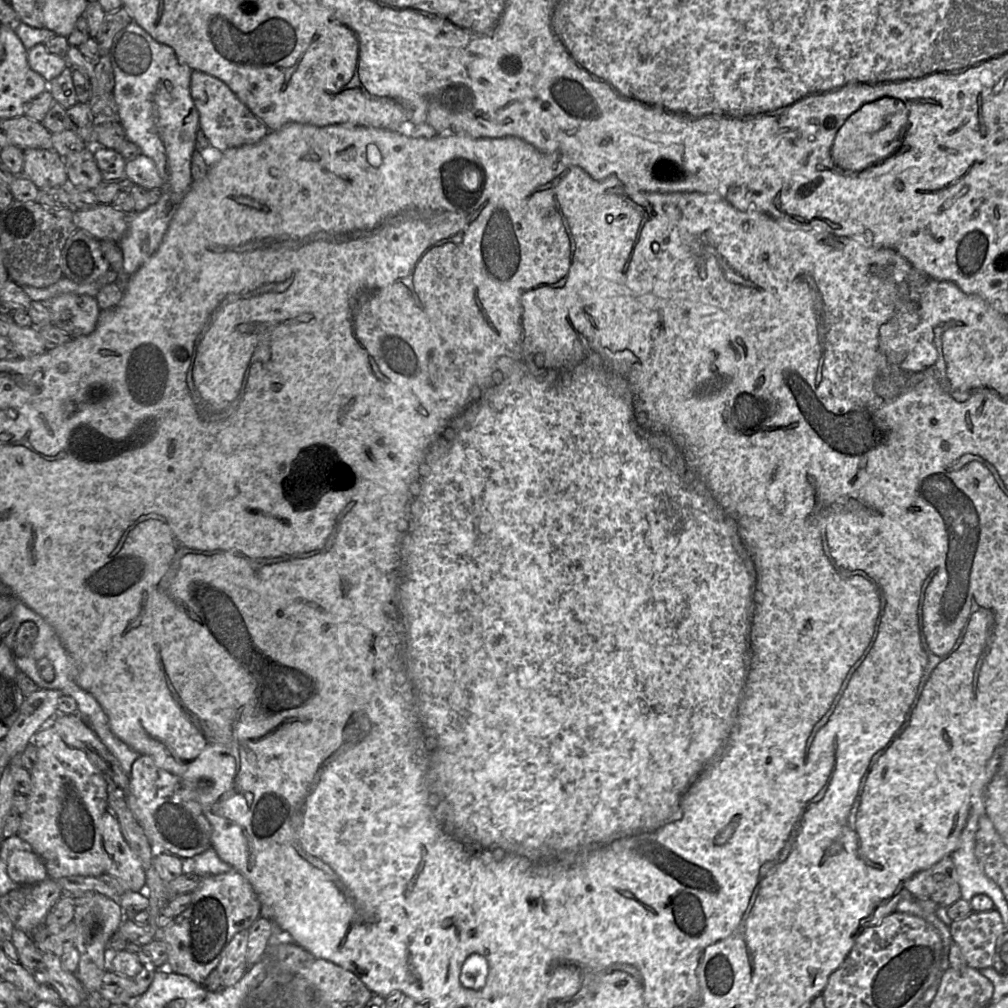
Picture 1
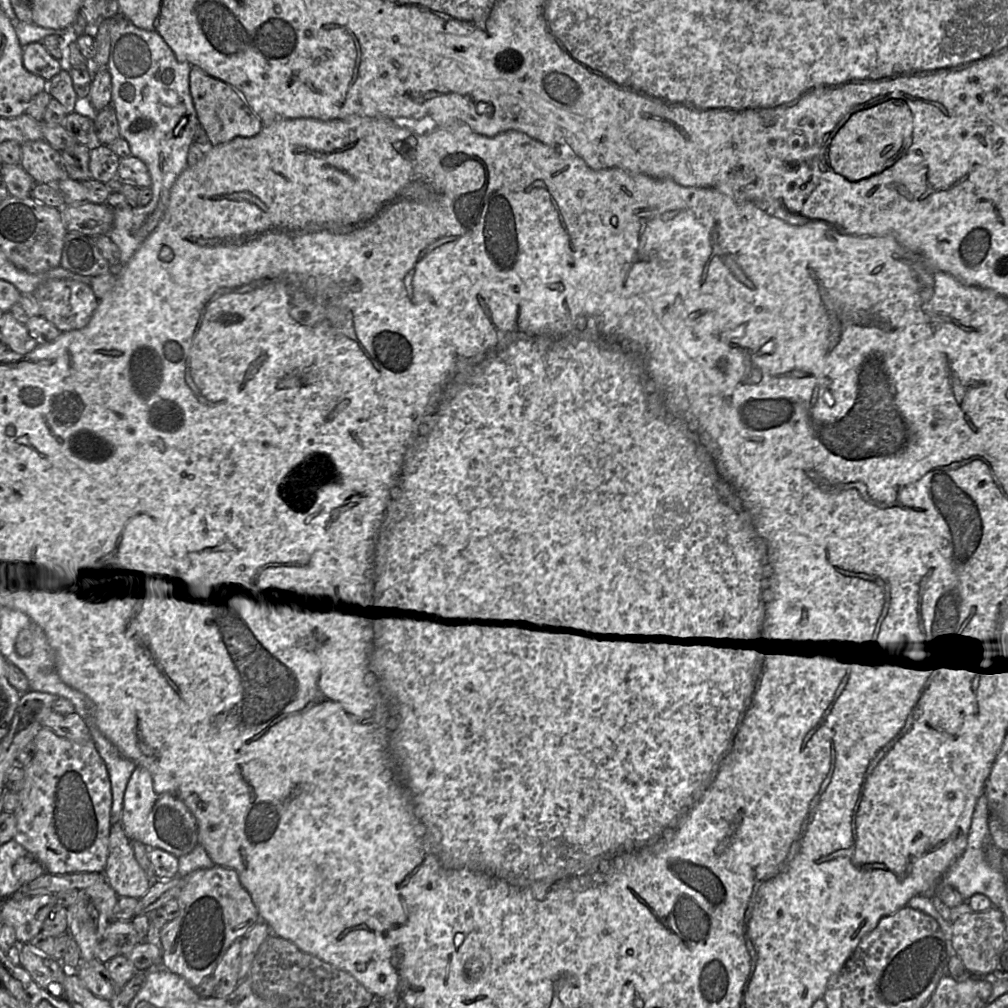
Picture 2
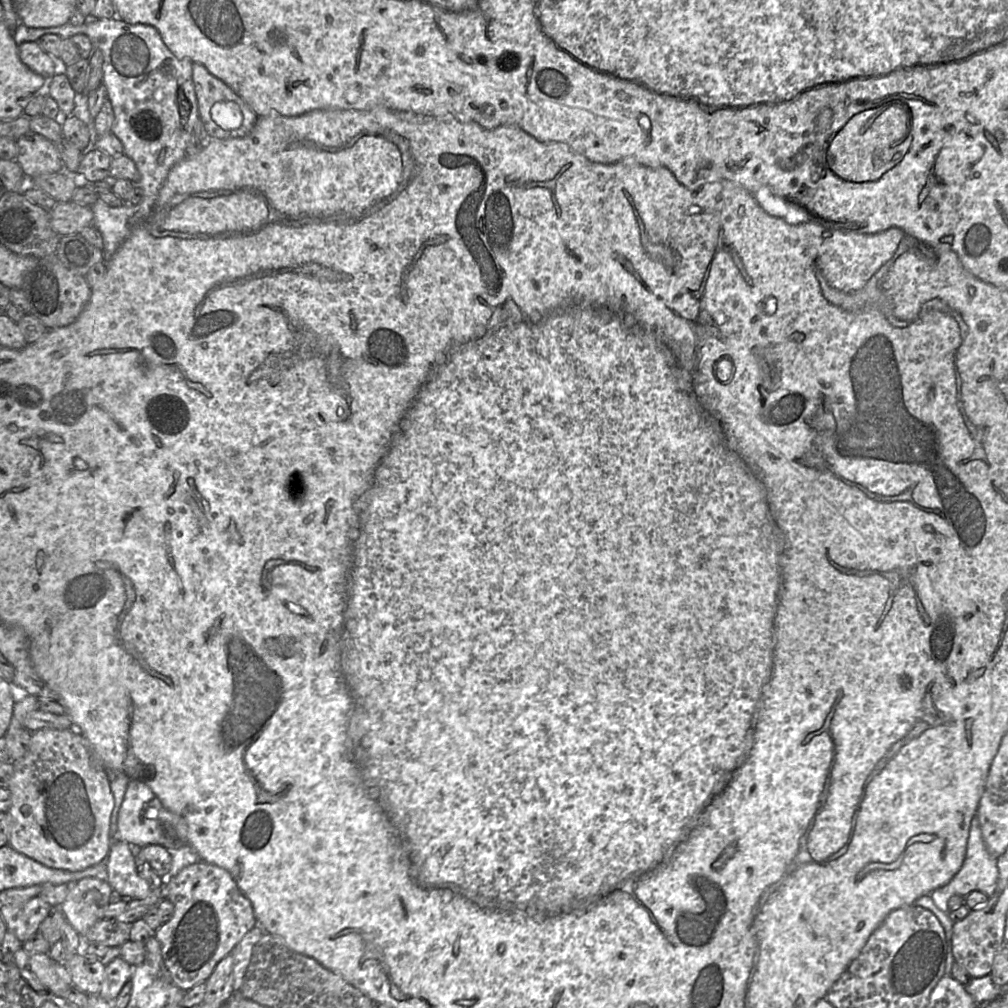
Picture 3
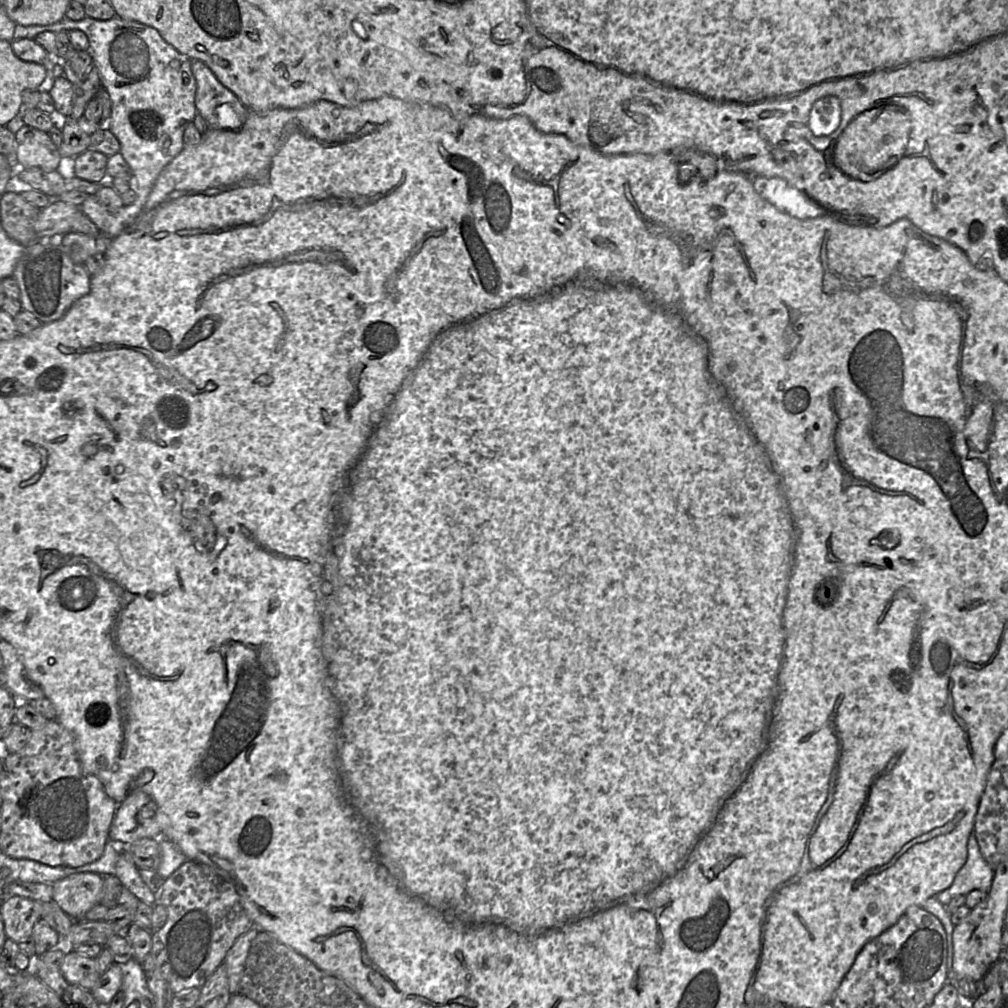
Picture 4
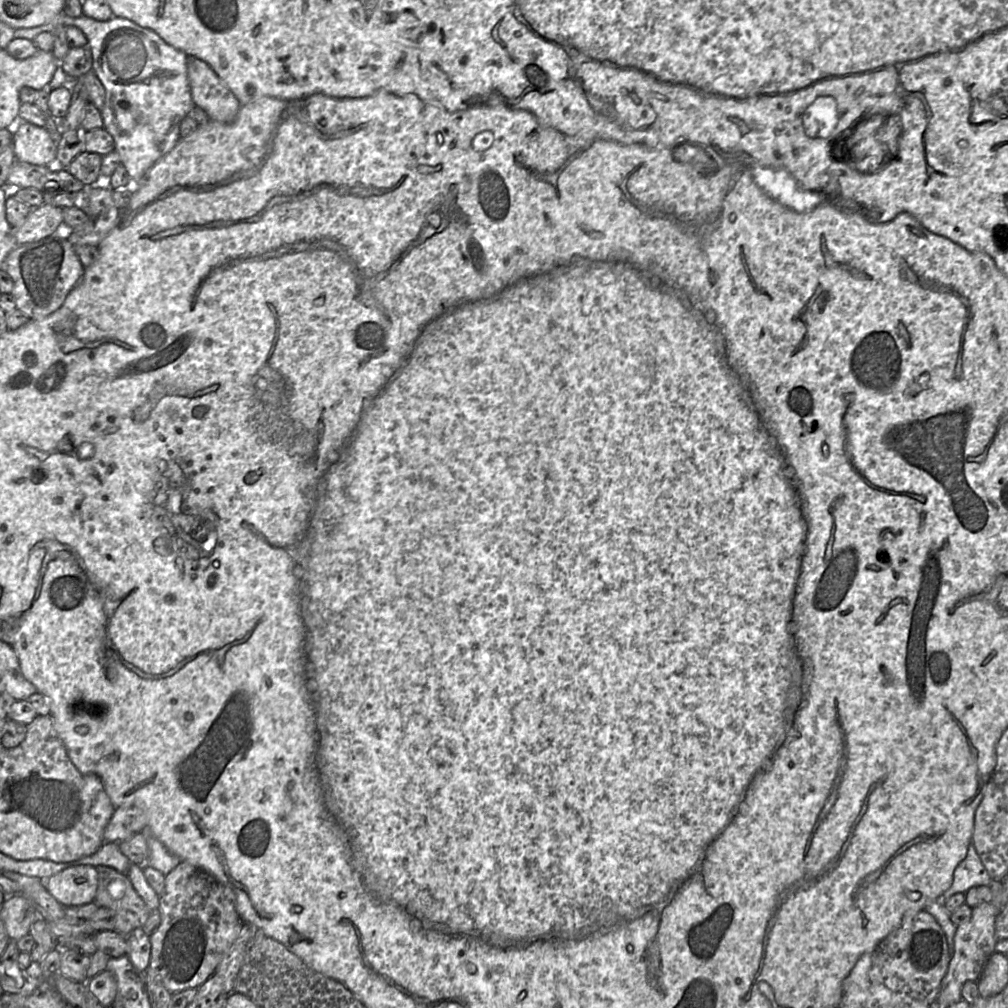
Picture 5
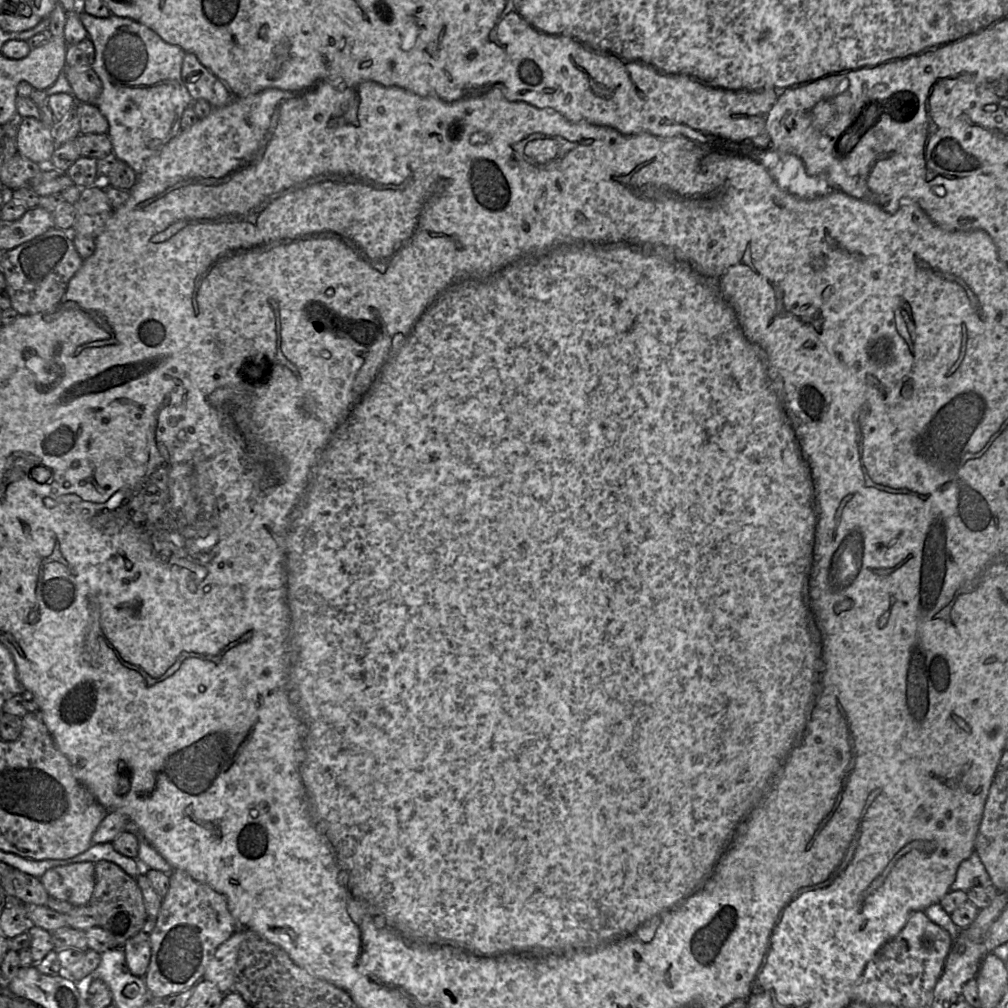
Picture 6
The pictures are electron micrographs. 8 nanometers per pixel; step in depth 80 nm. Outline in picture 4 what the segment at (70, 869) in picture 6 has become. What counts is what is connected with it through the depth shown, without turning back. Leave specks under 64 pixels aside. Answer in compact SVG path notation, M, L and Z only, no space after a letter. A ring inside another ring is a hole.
M94 872L71 874L53 884L53 900L73 920L84 920L85 914L102 898L103 876Z

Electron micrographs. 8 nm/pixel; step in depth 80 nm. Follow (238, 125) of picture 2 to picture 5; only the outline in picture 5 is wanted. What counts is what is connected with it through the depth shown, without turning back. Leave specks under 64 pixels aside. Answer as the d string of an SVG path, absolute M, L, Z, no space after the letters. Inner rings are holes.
M187 55L187 73L194 106L203 109L209 120L231 123L241 104L203 60Z

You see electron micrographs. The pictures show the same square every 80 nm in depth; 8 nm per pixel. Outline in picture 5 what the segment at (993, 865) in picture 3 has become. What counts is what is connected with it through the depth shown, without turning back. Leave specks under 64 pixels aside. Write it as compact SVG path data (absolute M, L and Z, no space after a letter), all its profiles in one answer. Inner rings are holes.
M971 842L963 859L956 866L951 885L942 894L941 901L949 899L956 893L966 893L972 887L990 886L992 881L993 879L990 878L975 846Z

